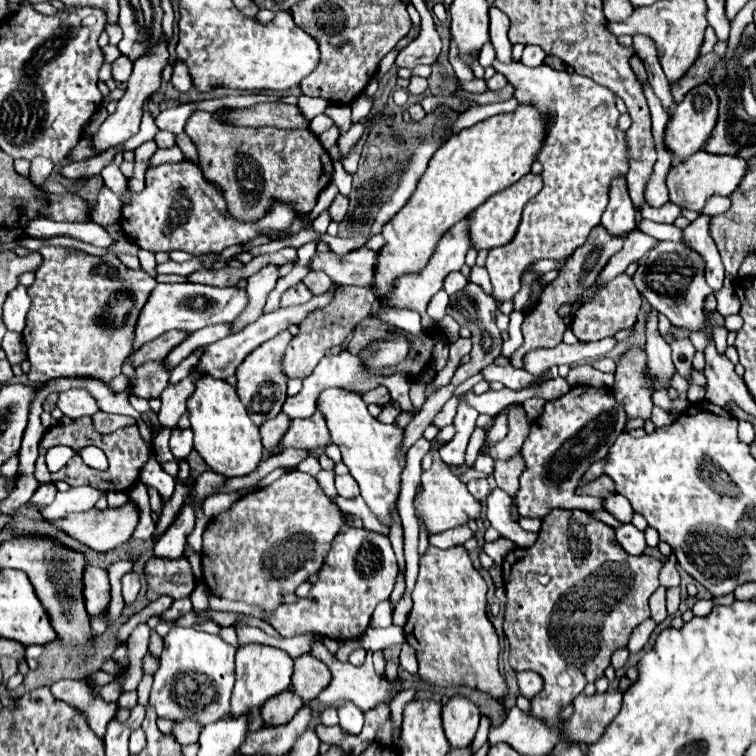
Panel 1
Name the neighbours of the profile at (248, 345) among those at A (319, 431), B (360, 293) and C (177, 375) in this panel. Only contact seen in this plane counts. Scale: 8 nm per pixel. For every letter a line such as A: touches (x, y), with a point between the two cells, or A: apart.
A: apart
B: touches (318, 307)
C: touches (201, 355)

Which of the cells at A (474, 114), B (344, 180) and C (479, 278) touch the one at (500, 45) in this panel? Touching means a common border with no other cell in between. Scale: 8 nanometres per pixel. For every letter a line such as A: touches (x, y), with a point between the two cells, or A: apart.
A: apart
B: apart
C: apart

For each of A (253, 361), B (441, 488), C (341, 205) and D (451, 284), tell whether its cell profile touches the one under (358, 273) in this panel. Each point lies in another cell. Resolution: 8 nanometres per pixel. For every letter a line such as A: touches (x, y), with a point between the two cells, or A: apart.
A: apart
B: apart
C: apart
D: apart

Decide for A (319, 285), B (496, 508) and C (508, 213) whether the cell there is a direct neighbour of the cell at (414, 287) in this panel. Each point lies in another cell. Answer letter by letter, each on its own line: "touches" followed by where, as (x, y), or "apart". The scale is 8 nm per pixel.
A: apart
B: apart
C: touches (469, 232)

